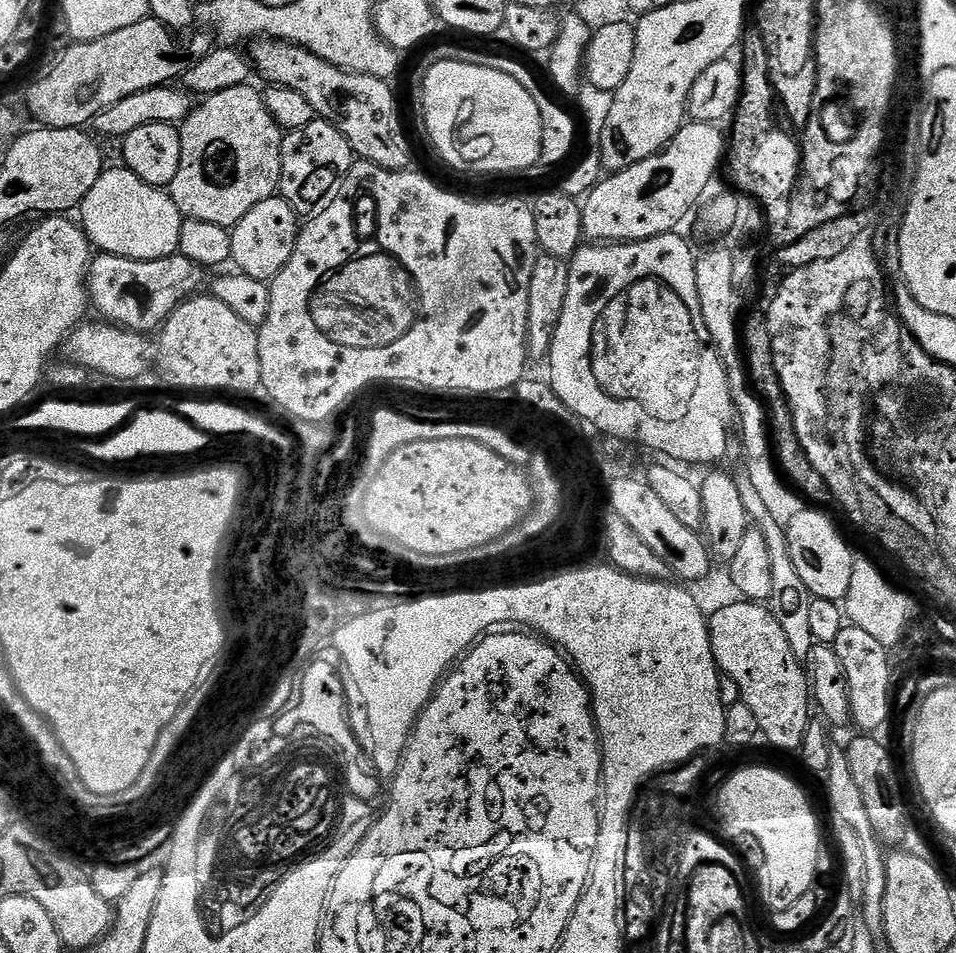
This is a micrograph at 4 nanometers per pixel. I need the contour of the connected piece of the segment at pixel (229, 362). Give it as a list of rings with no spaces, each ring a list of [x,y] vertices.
[[[197,294],[191,300],[185,300],[175,310],[168,315],[168,320],[159,329],[160,349],[155,349],[154,356],[160,359],[160,372],[165,381],[171,384],[173,389],[180,388],[197,388],[197,393],[208,394],[204,392],[216,392],[212,394],[224,394],[220,392],[252,392],[260,388],[260,367],[258,366],[258,338],[256,337],[257,329],[251,324],[242,322],[242,318],[238,318],[238,314],[234,314],[234,310],[230,310],[230,306],[226,306],[226,302],[222,302],[216,296],[211,294]]]

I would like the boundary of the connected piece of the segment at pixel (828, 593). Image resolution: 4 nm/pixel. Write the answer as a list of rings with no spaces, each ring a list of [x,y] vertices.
[[[804,508],[790,522],[788,531],[790,559],[798,575],[817,600],[843,601],[850,590],[850,574],[854,556],[848,553],[848,544],[840,532],[816,508]]]

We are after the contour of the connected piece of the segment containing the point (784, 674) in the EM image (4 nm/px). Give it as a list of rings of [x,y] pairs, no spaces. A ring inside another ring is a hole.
[[[743,602],[738,605],[729,606],[710,617],[708,622],[708,633],[712,643],[712,653],[716,659],[716,667],[721,673],[734,682],[738,682],[740,699],[743,704],[754,710],[758,718],[760,735],[766,741],[769,740],[776,748],[799,749],[806,734],[810,721],[808,704],[810,708],[810,677],[805,665],[794,656],[790,643],[786,640],[785,631],[778,624],[768,606],[763,603]]]

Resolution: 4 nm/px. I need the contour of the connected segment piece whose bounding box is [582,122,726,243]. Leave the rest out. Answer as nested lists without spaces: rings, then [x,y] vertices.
[[[685,123],[664,151],[605,177],[583,201],[585,237],[594,242],[613,243],[645,240],[677,231],[684,215],[701,203],[700,195],[715,178],[716,171],[719,168],[721,171],[726,136],[720,130],[715,124]]]

